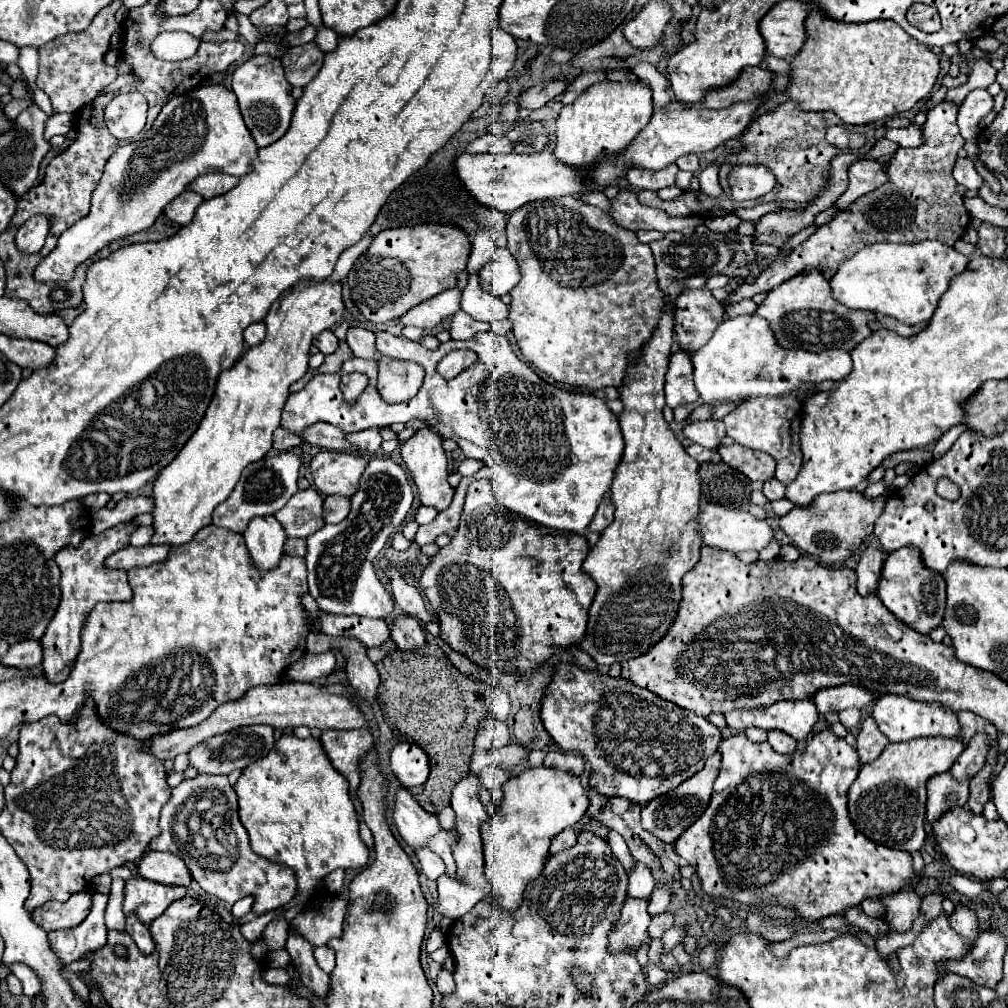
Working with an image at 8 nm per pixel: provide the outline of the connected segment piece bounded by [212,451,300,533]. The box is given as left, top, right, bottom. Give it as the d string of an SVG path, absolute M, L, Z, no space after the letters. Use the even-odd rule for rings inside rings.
M282 451L282 453L276 453L272 457L264 457L252 465L248 465L242 471L242 477L236 483L230 497L214 509L212 523L216 527L226 527L230 531L244 533L244 529L252 517L274 515L298 491L298 485L296 485L298 469L300 469L300 457L290 451Z

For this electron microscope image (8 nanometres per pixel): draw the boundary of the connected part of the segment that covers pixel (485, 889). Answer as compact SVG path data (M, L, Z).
M468 775L464 783L454 787L452 791L452 809L456 813L456 831L458 831L458 841L452 847L452 855L456 861L456 875L440 875L438 883L438 911L440 915L456 921L462 915L466 915L480 899L484 899L490 893L490 883L484 879L484 839L480 833L480 825L488 817L484 811L484 805L478 799L478 785L480 777L478 775Z

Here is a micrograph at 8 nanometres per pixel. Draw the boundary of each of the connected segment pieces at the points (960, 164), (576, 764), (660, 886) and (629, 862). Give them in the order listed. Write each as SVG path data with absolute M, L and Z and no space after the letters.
M958 159L952 175L958 185L964 185L964 187L980 187L982 185L982 177L976 173L970 159Z
M548 753L544 759L544 767L554 767L572 775L580 775L584 771L584 759L576 753Z
M658 881L654 885L654 891L652 891L652 897L650 897L650 905L648 905L648 913L654 917L658 913L664 913L668 909L672 901L672 887L668 881Z
M610 829L610 833L608 833L608 845L610 845L614 857L616 857L616 859L626 867L626 871L630 871L632 865L634 865L634 857L630 855L630 851L628 851L628 847L626 847L622 835Z

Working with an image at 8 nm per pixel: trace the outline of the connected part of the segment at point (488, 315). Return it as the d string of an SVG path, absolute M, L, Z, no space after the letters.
M478 274L468 279L466 289L462 291L462 311L466 311L472 319L484 323L502 321L508 317L508 307L494 295L480 289Z

